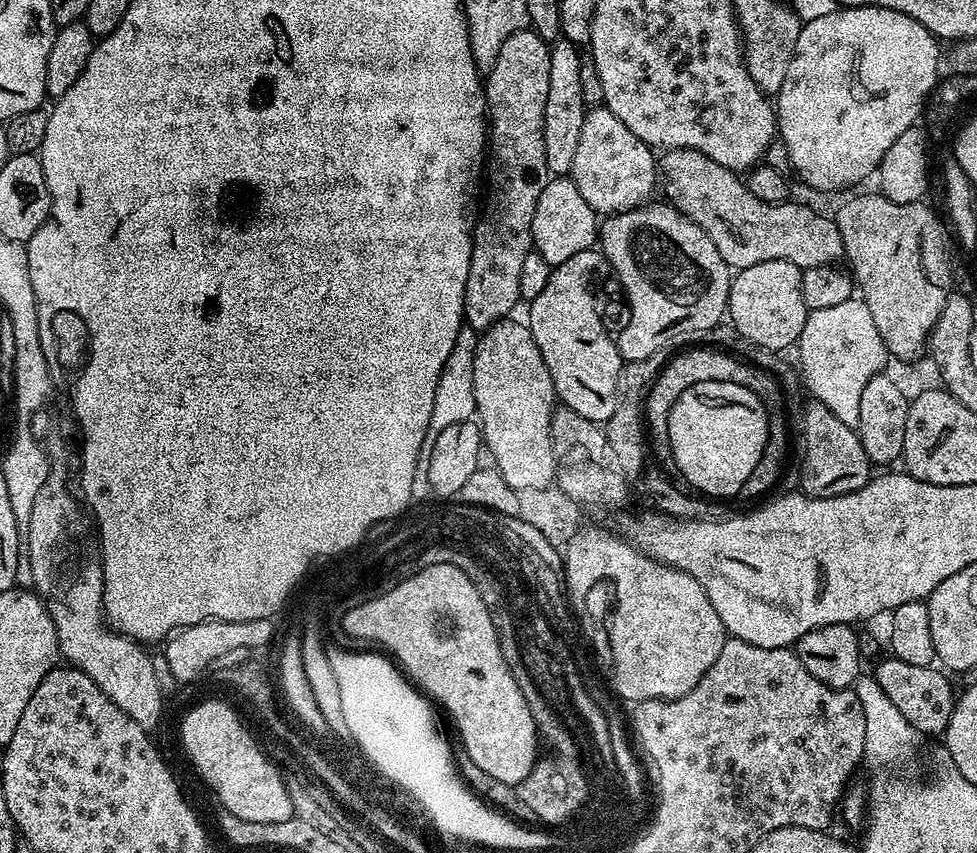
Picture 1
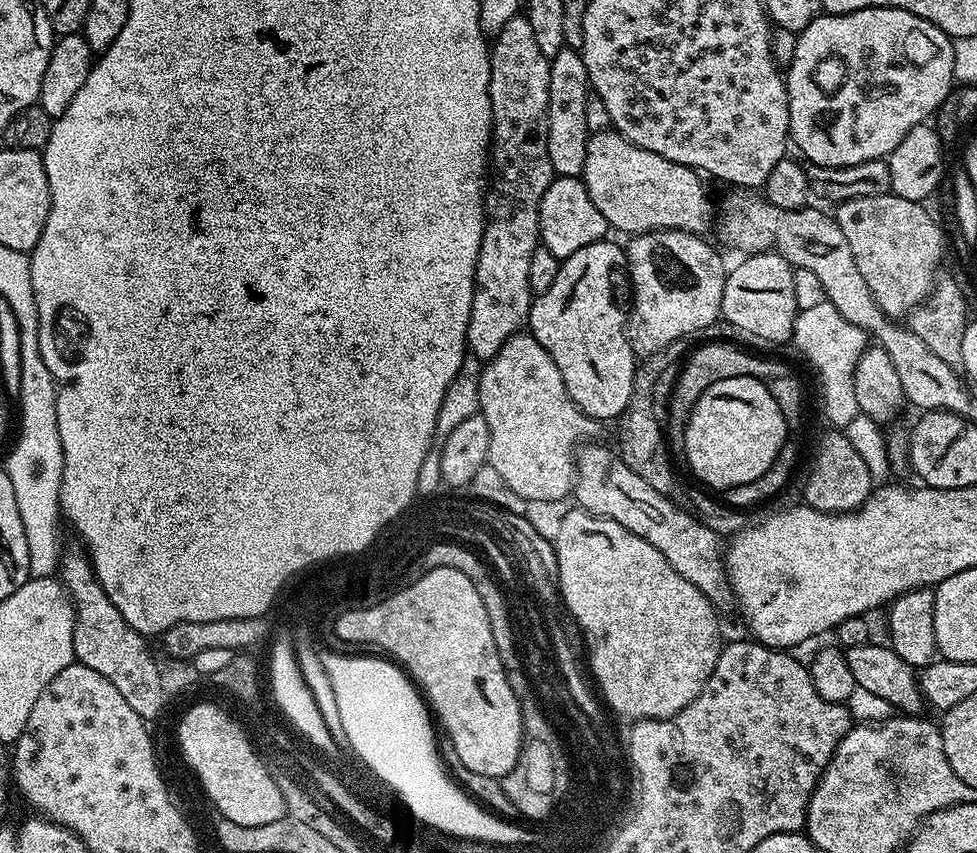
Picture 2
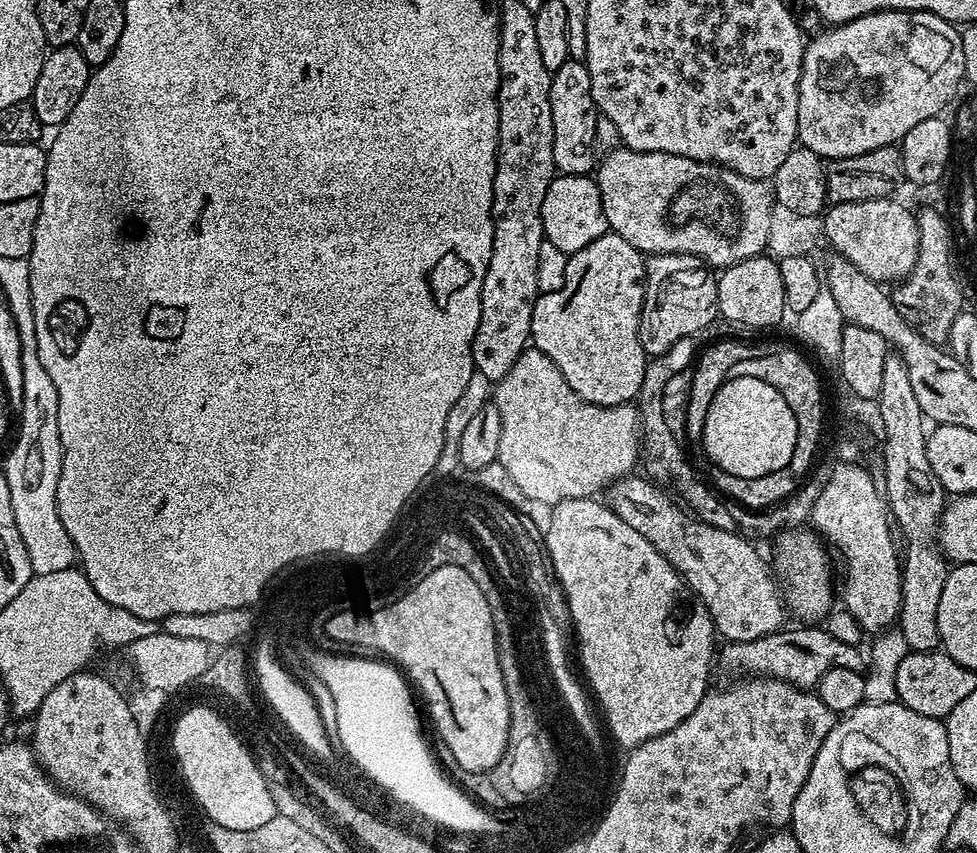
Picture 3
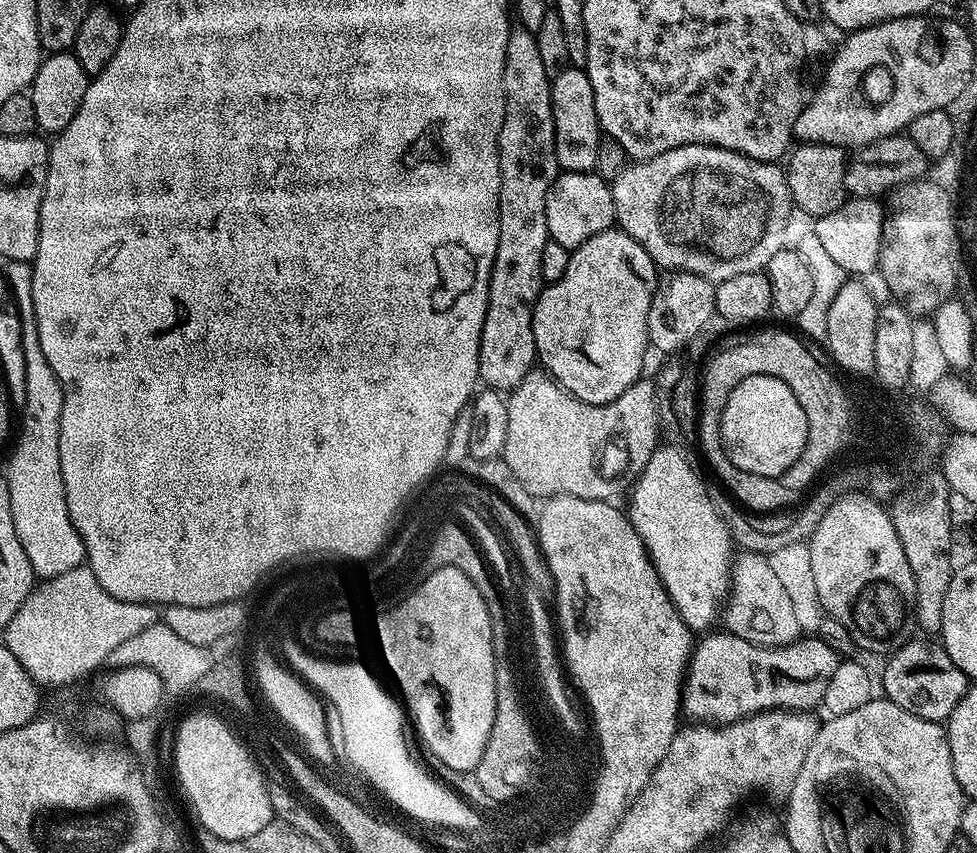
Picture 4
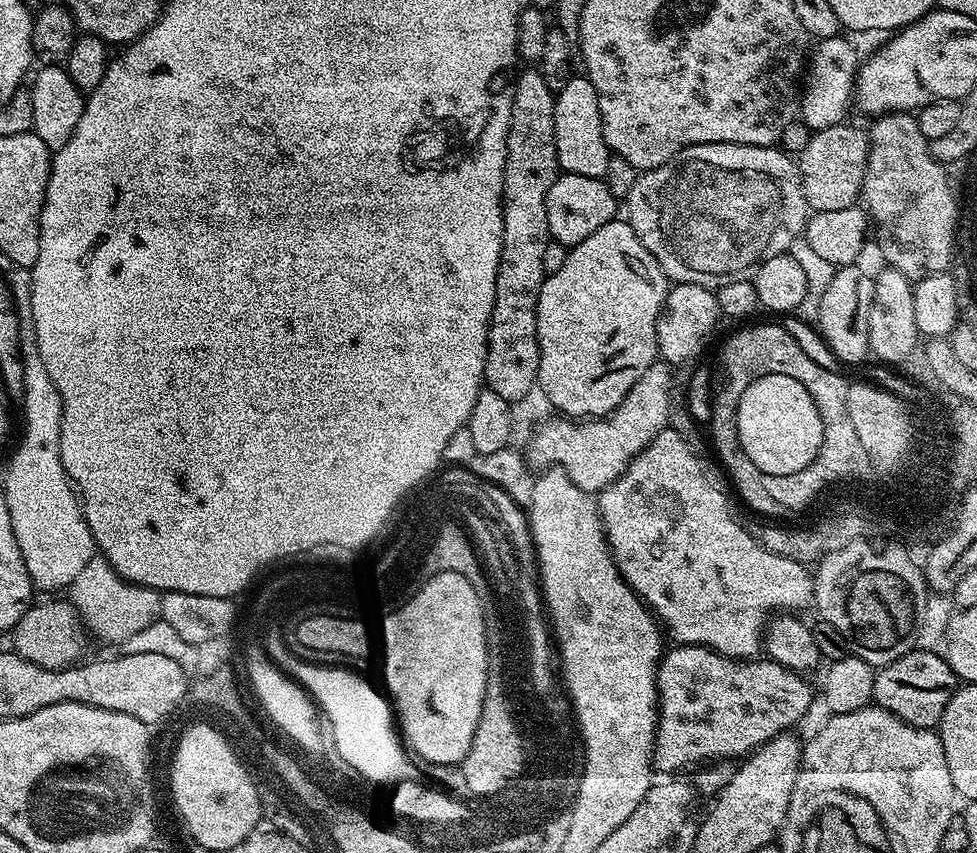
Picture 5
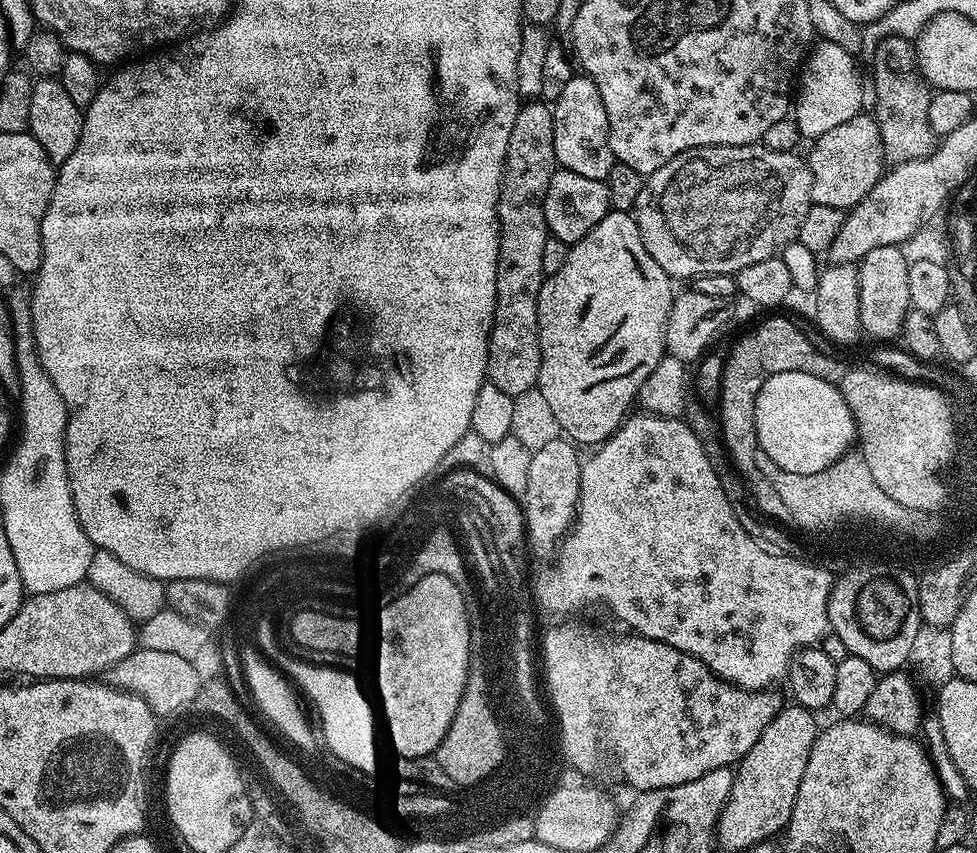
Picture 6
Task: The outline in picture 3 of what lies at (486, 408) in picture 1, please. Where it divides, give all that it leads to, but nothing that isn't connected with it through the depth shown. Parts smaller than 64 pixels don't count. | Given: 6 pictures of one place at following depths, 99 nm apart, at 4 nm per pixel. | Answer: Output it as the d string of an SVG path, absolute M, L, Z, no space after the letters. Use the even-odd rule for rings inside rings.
M529 346L524 349L522 354L518 354L514 366L510 366L510 370L502 379L495 381L494 403L502 422L502 438L498 438L498 461L506 468L511 478L514 478L515 485L522 490L523 494L526 494L527 498L555 506L562 503L563 500L583 500L595 497L597 494L603 493L608 485L629 475L635 469L632 467L635 466L636 459L641 459L642 416L637 405L632 402L626 404L588 403L568 385L566 378L562 378L562 370L558 370L558 366L554 366L554 362L550 362L550 358L546 358L546 354L542 354L534 346Z

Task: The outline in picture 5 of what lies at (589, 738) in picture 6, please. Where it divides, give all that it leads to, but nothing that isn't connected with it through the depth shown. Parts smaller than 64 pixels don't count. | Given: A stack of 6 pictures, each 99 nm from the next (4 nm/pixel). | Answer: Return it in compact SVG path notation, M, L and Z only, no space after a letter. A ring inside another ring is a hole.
M697 644L669 647L656 669L658 715L652 754L655 771L680 774L683 768L695 769L709 762L724 762L720 760L728 760L731 756L742 758L767 740L795 729L792 727L807 714L812 704L812 688L804 679L801 673L791 672L786 666L767 658L738 660Z

